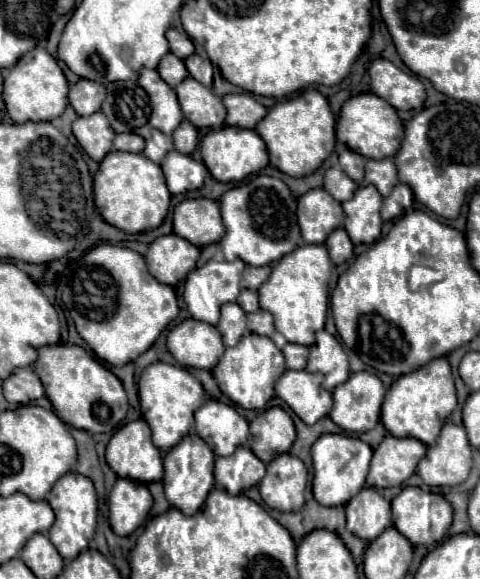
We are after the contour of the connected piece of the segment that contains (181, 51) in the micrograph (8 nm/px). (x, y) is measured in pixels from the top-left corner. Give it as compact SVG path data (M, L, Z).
M168 29L168 31L166 31L166 39L168 39L168 43L170 43L170 51L172 51L176 57L186 59L188 55L194 53L194 45L192 45L192 41L188 39L186 33L180 33L180 31L176 31L176 29Z

